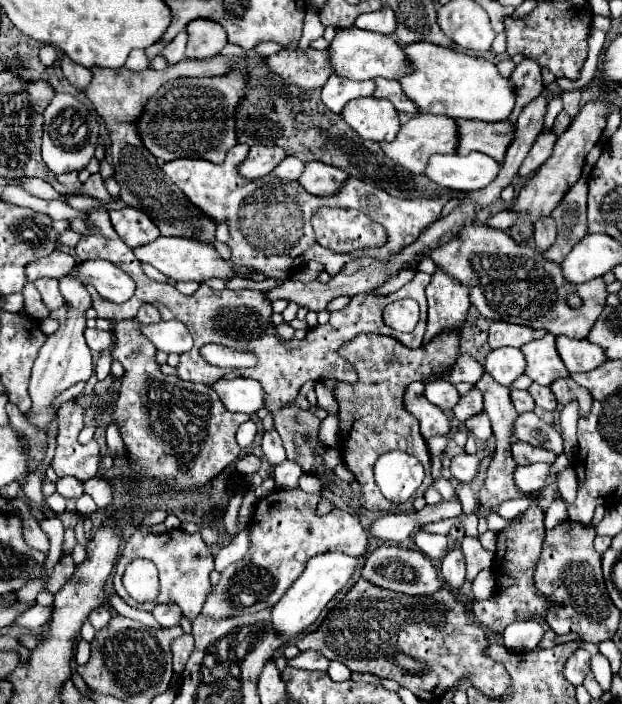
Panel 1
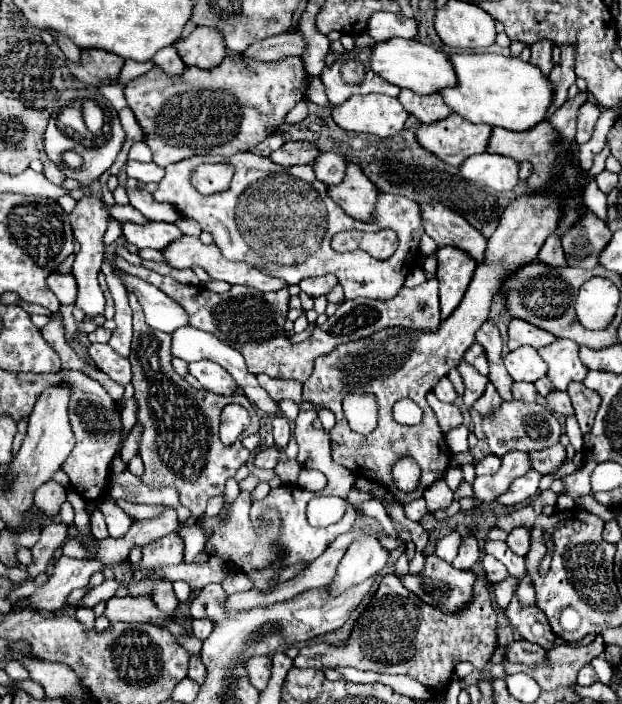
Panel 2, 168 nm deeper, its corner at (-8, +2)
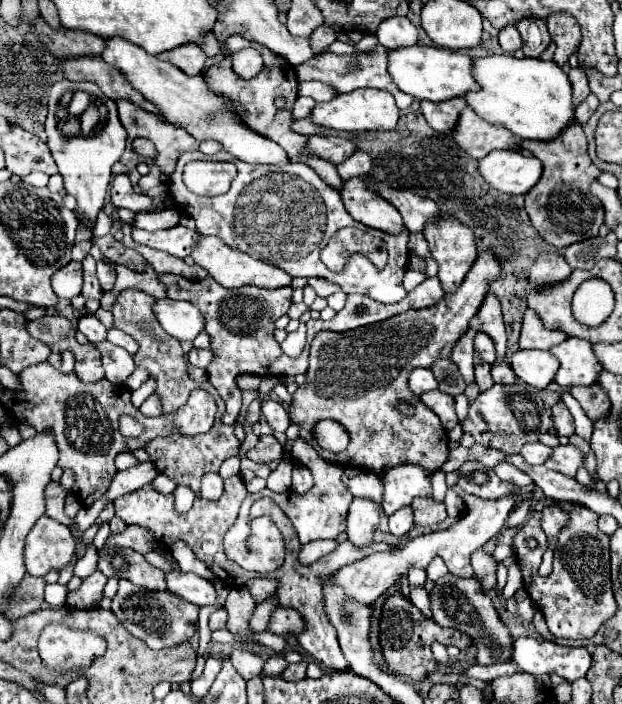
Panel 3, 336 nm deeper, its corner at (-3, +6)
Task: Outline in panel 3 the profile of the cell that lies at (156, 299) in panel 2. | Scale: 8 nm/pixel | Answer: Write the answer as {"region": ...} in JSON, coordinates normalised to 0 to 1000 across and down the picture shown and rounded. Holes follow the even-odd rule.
{"region":[[[256,425],[249,430],[249,447],[259,464],[288,484],[310,484],[330,467],[323,442],[301,428]]]}

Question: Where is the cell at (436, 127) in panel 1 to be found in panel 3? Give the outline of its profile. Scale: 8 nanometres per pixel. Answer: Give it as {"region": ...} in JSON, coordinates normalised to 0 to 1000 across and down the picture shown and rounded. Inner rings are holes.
{"region":[[[748,152],[748,158],[741,161],[735,183],[725,195],[760,226],[777,226],[793,212],[838,214],[838,195],[825,192],[812,180],[777,172],[770,163],[764,163],[764,158],[757,158],[757,152]]]}

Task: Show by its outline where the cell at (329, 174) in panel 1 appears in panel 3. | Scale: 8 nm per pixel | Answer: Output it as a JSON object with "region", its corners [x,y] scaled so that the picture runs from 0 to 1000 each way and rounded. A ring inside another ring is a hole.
{"region":[[[564,251],[555,260],[548,271],[555,297],[587,322],[603,322],[616,331],[641,334],[641,328],[651,325],[641,300],[606,274],[596,274],[584,257],[584,251]]]}

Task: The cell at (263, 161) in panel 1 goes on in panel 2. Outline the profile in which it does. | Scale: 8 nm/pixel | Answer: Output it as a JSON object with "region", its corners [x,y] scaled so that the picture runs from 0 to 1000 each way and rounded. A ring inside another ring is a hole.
{"region":[[[463,200],[450,212],[437,214],[434,226],[437,226],[437,232],[469,237],[469,234],[495,234],[495,232],[502,232],[511,217],[514,214],[495,200]]]}

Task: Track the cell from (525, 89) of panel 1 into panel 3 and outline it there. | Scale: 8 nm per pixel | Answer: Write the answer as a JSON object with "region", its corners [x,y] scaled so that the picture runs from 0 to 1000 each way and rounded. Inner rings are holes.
{"region":[[[838,27],[834,33],[828,33],[828,38],[838,47],[841,75],[847,81],[867,81],[886,61],[879,36],[870,27]]]}

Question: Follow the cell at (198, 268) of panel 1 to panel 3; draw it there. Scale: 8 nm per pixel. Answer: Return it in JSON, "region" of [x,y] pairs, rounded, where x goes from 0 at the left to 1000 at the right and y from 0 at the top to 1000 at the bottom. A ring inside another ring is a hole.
{"region":[[[323,337],[314,348],[310,357],[310,371],[317,376],[323,376],[349,402],[355,402],[359,408],[387,408],[387,405],[413,405],[413,408],[432,408],[432,411],[445,411],[445,408],[461,408],[468,405],[468,391],[461,391],[455,382],[423,374],[416,368],[407,368],[397,359],[387,359],[368,348],[362,348],[355,339],[349,337]]]}

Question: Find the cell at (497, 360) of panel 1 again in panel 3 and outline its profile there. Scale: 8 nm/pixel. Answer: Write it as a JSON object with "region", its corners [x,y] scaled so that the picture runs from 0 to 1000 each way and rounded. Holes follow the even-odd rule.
{"region":[[[831,499],[822,507],[822,524],[841,544],[860,553],[876,553],[889,544],[899,513],[883,499]]]}

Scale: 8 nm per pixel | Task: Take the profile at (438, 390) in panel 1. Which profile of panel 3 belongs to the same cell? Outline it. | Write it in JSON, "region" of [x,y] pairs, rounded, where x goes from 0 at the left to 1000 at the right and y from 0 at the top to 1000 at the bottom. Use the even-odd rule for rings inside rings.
{"region":[[[664,524],[661,533],[658,533],[658,553],[661,553],[667,561],[677,561],[677,558],[683,558],[683,555],[703,553],[703,541],[699,541],[699,536],[693,533],[690,524]]]}

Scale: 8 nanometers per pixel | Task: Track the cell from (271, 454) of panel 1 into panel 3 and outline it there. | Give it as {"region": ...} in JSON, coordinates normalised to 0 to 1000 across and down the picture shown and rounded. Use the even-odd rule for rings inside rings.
{"region":[[[423,567],[423,581],[420,584],[423,584],[426,595],[432,598],[432,604],[442,612],[458,612],[465,607],[465,601],[468,601],[458,578],[442,567]]]}

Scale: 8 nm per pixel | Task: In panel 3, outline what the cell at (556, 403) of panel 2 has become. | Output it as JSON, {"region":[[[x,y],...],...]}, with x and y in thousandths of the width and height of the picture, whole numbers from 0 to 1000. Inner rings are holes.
{"region":[[[899,570],[899,572],[889,578],[889,601],[892,601],[892,609],[895,609],[899,618],[918,621],[921,612],[924,612],[921,592],[918,592],[918,587],[915,587],[915,581],[908,578],[905,570]]]}

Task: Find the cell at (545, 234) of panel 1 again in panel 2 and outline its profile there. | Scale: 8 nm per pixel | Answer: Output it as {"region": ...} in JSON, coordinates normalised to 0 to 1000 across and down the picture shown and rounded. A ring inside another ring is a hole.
{"region":[[[891,331],[878,339],[878,345],[871,348],[868,359],[865,359],[868,371],[881,374],[881,376],[907,376],[910,368],[907,368],[907,357],[904,357],[904,348],[900,348],[900,337],[894,337]]]}

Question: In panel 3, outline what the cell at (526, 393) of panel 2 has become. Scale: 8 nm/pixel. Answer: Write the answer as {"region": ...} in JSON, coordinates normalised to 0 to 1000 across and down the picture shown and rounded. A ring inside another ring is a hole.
{"region":[[[796,510],[793,521],[789,521],[789,533],[793,533],[796,544],[809,544],[809,547],[828,544],[828,530],[822,527],[822,521],[812,510]]]}

